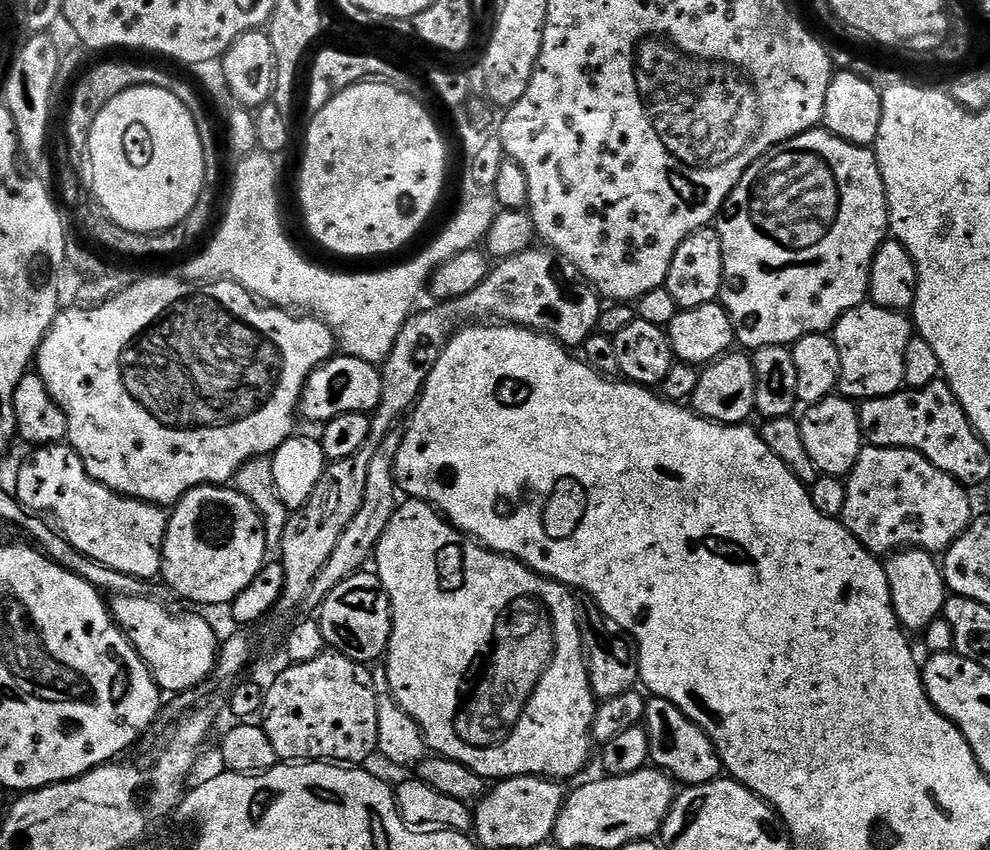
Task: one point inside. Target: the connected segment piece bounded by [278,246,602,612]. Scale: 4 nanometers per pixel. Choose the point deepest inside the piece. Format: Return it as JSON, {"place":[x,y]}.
{"place":[536,289]}

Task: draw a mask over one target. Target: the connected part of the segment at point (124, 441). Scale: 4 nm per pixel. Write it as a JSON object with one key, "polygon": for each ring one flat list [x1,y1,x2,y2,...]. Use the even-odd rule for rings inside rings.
{"polygon":[[179,275,176,276,148,276,145,280,140,280,137,284,130,285,129,288,128,285,121,287,116,295,105,300,102,304,97,304,95,306,79,306,80,308,65,307,54,318,54,322,50,326,50,330,42,342,42,346,36,351,36,358,34,361,35,371,44,379,44,385,48,387,49,394,58,402,60,409,66,414,66,422,68,423,67,443,84,459,84,465,90,474,90,478,102,482,110,490,114,490,118,493,119,496,128,496,132,500,144,500,147,504,154,504,157,506,175,506,180,503,180,500,186,493,200,487,201,484,227,485,229,481,233,479,233,476,239,468,248,460,258,456,271,457,272,453,276,451,276,448,282,446,282,442,286,442,297,431,296,420,298,421,300,396,304,393,304,387,310,378,310,374,315,368,331,360,338,348,336,336,332,333,331,328,329,328,323,320,311,314,293,314,291,311,282,308,265,306,263,303,258,302,252,293,247,292,241,284,235,284,232,280,201,282,199,280,186,280]]}

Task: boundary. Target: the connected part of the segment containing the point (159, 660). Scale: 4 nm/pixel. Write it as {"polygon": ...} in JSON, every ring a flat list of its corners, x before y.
{"polygon":[[116,596,110,600,110,607,113,620,124,631,126,638,134,646,134,650,138,650,142,662,146,662,161,693,191,692,199,689,199,684,207,676,211,677,215,673,222,640,221,637,216,637,216,632,206,617,195,616,192,612,171,612,166,605,159,604,158,601,151,600,148,596]]}

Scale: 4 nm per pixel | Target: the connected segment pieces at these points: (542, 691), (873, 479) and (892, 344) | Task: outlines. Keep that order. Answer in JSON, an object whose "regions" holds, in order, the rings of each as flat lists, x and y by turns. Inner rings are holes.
{"regions":[[[411,498,405,501,405,504,403,501,397,507,394,518,390,518,390,526,386,526,374,557,374,571,392,599,392,633,386,653,386,671,392,697,402,710,406,710,406,714,410,714,410,718,416,720,420,733,424,735,425,745,435,755,462,762,462,766,470,766,470,770,483,776,485,781,499,782,512,776,547,776,564,782,567,776,578,775,594,749,592,723,596,720,598,698,590,686,584,639,580,637,580,623,576,617,577,597,573,589,548,576,539,576,533,568,527,568,513,556,491,552,467,532,448,523,431,504]],[[871,446,861,447,860,457,858,462,854,466,854,470,849,472,846,477,846,483,848,489,846,490,846,506,844,507,844,514,842,517,842,523,845,528,848,529,848,533,853,536,854,539,867,552,871,552,873,556,877,558,887,557,889,554,901,549,901,548,922,548,925,552,933,554,943,554,948,551,950,545,963,534,969,526,971,526,974,519,974,511,972,512,972,500,968,497,969,489,963,484,959,484,954,477,950,474,946,474,942,470,938,470,938,466,934,466,925,458,920,456,914,450,909,448,873,448]],[[865,302,842,314,834,329,840,359,839,395,853,402,863,402,901,391,905,387,906,346,913,335,913,321,903,311]]]}

